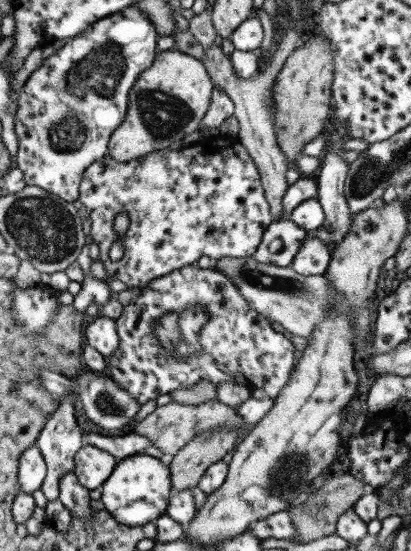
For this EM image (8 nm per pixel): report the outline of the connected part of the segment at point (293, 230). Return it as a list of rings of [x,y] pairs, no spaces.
[[[290,219],[273,221],[264,232],[253,257],[262,264],[290,267],[307,233]]]

